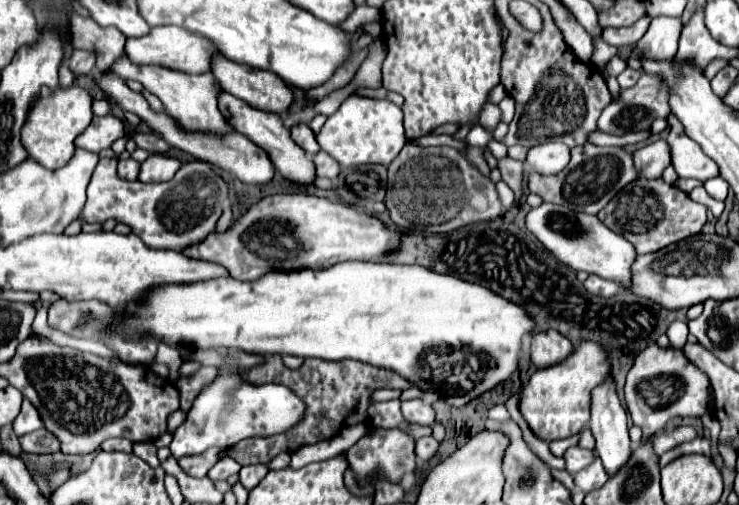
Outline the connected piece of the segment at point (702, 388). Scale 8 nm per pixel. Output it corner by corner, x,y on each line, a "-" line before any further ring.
649,344
635,356
635,362
627,372
625,404
633,418
633,424
643,430
643,440
663,430
667,422
677,416
703,416
709,408
709,400
709,378
677,348
659,348

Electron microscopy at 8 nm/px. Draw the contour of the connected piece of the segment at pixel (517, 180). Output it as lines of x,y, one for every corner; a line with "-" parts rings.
503,158
499,160
499,170
501,170
501,176
503,176
503,182
515,192
515,202
521,200
523,196
523,162
517,162
513,158

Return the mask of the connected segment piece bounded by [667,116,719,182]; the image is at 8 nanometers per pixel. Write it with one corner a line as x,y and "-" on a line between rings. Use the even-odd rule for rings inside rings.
669,116
667,120
671,126
667,144
669,144
669,152
671,152
671,166
675,168
677,176
695,178
701,182
715,178
719,174
717,164
703,152
703,148
695,140
689,140
683,124
675,116

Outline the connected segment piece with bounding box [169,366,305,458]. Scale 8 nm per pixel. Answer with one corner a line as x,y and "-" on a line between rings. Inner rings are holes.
217,368
217,376
195,398
187,420
173,432
169,450
175,458
201,454
207,448
231,448
245,438
275,436
289,432
305,416
305,402
281,384
251,384
241,380
241,368

